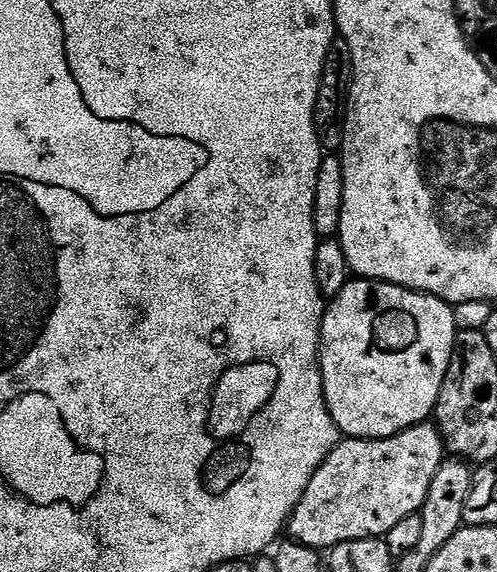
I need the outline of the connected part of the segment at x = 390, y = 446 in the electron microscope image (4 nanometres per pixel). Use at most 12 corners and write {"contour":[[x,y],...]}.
{"contour":[[430,422],[343,439],[290,515],[329,550],[421,513],[442,465]]}

